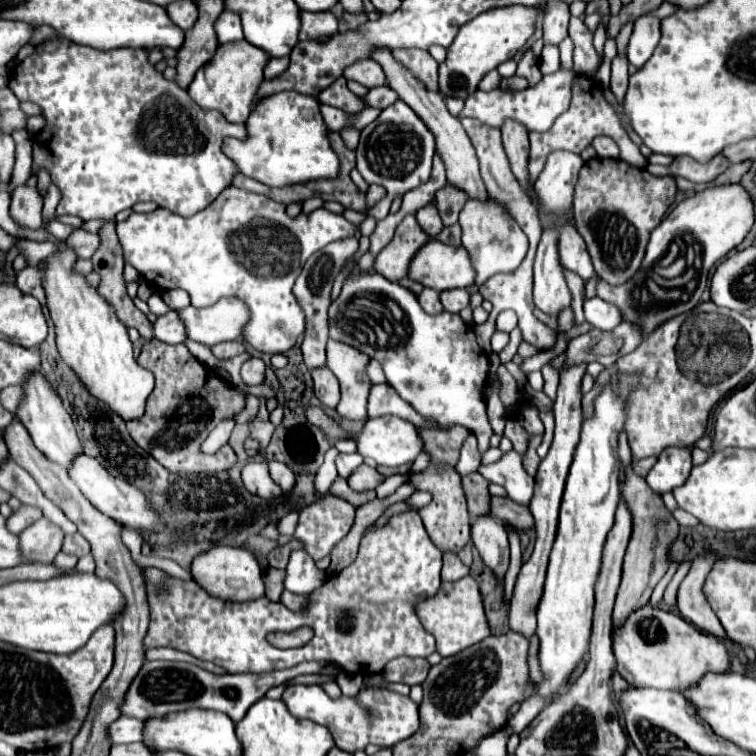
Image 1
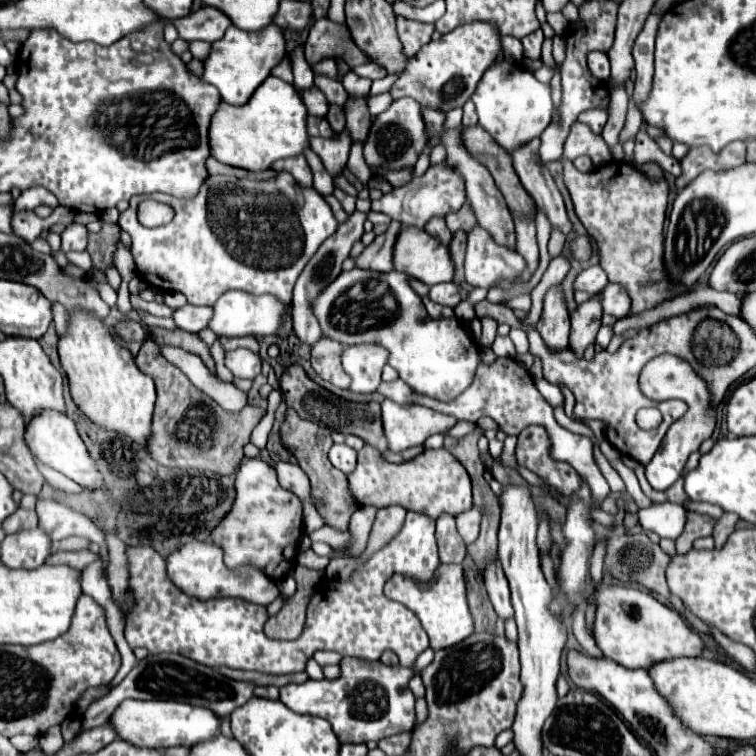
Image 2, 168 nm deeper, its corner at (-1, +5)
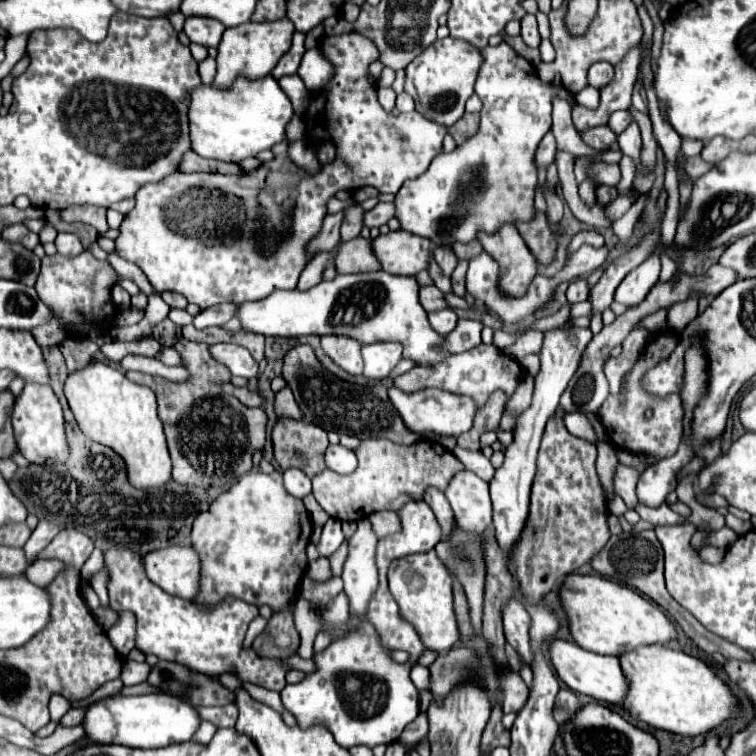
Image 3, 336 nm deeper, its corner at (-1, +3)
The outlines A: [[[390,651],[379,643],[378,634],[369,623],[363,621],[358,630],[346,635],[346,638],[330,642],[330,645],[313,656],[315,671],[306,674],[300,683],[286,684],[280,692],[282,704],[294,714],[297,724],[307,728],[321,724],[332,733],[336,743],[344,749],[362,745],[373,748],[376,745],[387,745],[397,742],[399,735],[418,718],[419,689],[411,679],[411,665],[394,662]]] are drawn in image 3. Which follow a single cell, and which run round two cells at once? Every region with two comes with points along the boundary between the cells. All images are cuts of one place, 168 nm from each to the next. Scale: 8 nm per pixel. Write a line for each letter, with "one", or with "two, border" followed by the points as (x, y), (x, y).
A: one

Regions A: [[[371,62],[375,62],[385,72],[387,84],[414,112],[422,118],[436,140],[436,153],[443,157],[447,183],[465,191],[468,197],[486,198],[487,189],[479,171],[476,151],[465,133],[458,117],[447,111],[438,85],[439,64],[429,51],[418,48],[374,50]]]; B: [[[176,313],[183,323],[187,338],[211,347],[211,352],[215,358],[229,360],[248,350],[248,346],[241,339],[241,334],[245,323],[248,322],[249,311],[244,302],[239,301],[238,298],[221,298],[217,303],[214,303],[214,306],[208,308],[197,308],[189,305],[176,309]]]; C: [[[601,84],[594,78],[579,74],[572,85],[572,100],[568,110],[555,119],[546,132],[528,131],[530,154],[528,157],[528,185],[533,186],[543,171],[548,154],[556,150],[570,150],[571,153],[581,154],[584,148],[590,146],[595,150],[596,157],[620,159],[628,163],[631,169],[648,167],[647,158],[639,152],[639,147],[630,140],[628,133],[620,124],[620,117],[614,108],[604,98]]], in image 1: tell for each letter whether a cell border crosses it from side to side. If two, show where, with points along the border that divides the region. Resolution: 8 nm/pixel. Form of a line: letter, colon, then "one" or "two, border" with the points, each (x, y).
A: two, border (393, 52), (393, 58), (426, 89), (439, 92)
B: two, border (240, 338), (221, 341), (211, 347)
C: two, border (591, 144), (590, 142), (596, 136), (608, 136), (619, 150), (618, 158)

